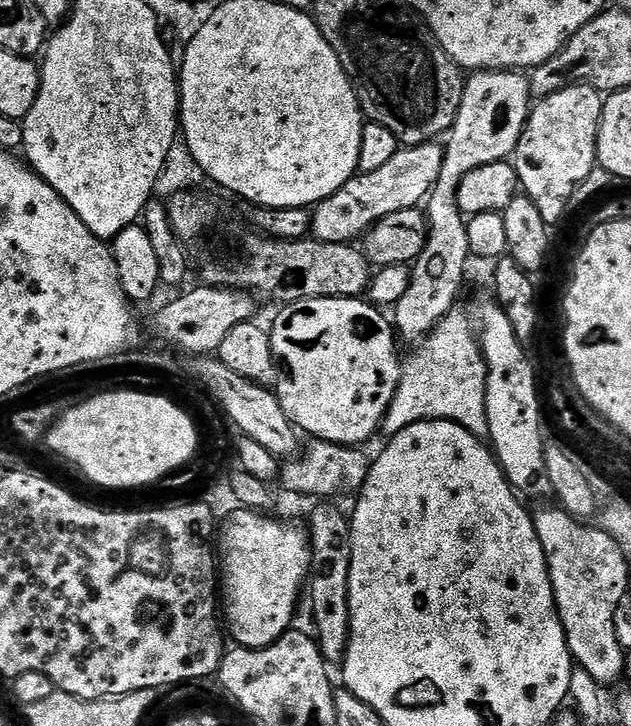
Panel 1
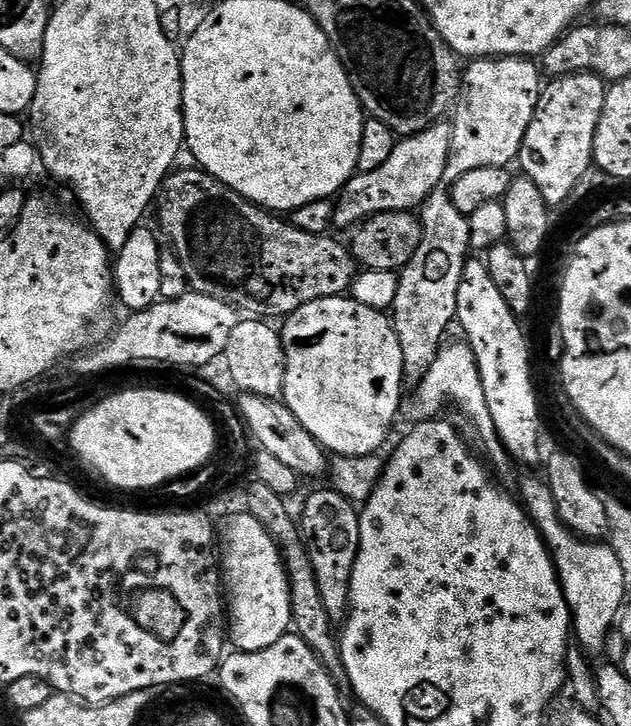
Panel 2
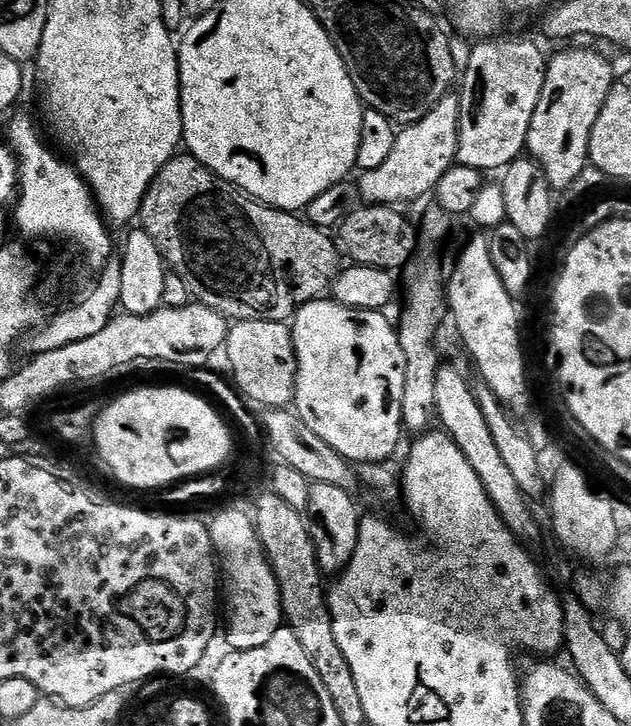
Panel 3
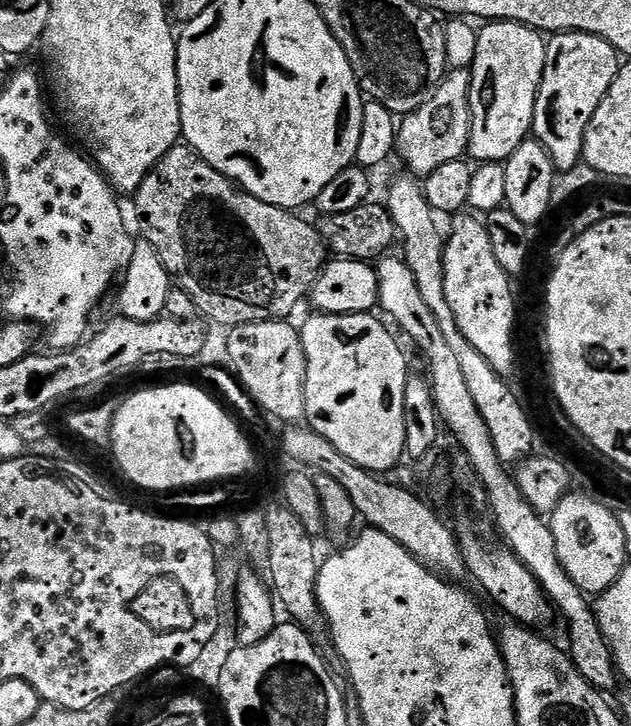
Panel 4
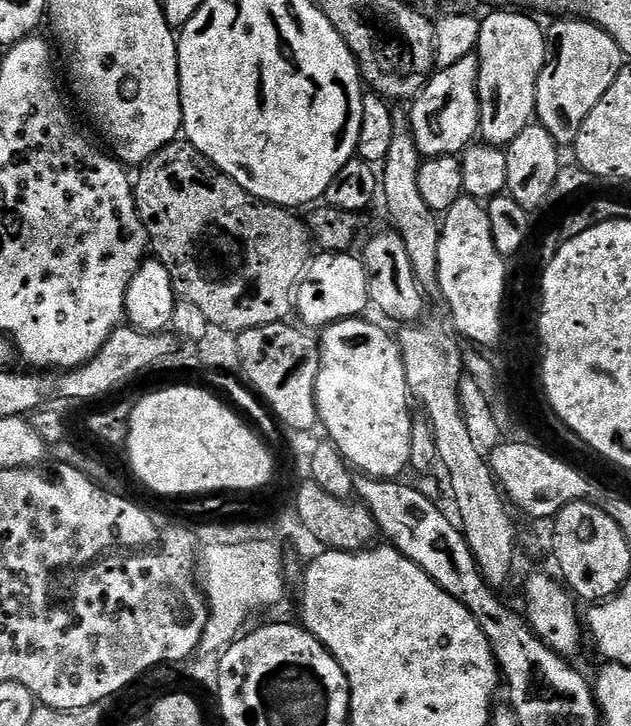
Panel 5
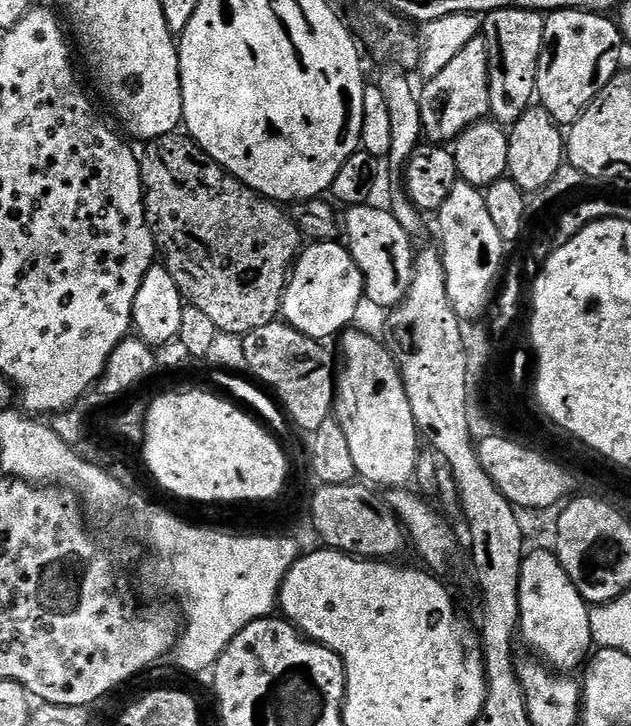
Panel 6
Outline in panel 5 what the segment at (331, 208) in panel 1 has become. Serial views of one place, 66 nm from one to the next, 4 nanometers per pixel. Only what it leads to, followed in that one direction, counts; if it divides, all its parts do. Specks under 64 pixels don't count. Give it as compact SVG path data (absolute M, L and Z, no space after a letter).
M475 55L433 72L428 85L410 104L412 133L421 157L459 157L480 136L479 59Z

